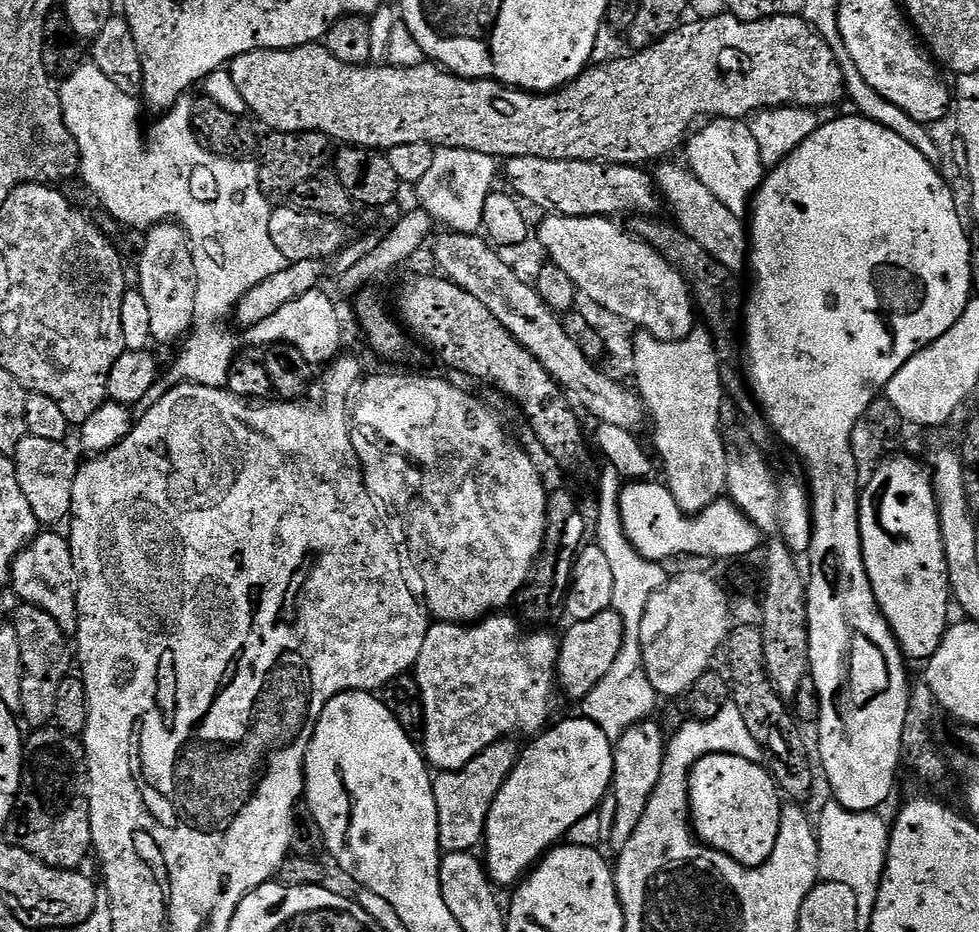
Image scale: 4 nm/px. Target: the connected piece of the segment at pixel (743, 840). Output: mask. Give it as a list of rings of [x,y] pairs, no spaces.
[[[715,752],[702,757],[688,778],[690,823],[695,835],[709,848],[725,852],[748,868],[765,864],[779,840],[782,792],[764,766],[747,756]]]

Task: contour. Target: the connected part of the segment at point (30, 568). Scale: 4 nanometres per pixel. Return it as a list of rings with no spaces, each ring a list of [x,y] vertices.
[[[41,531],[36,539],[16,556],[11,565],[10,580],[16,583],[16,592],[21,596],[21,601],[44,608],[50,613],[55,613],[56,608],[75,609],[78,587],[76,567],[68,541],[61,533],[59,536],[56,532]]]

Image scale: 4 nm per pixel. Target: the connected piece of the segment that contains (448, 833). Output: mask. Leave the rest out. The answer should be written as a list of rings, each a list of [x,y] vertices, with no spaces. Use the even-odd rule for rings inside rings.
[[[505,738],[491,744],[464,768],[459,768],[457,772],[440,772],[433,779],[434,802],[438,806],[440,847],[445,853],[472,852],[479,844],[481,847],[492,803],[518,763],[518,751],[516,752],[514,741],[515,739]]]

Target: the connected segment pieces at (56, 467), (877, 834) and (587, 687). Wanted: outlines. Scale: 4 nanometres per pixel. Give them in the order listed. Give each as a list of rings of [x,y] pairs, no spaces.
[[[27,435],[20,440],[13,453],[12,459],[15,464],[17,480],[39,523],[56,522],[63,517],[65,519],[71,513],[73,486],[76,481],[76,475],[79,472],[80,460],[76,458],[68,446],[63,441],[56,443],[46,438]]]
[[[829,802],[818,822],[818,837],[820,845],[819,879],[825,884],[841,884],[851,889],[860,888],[860,893],[873,897],[873,889],[877,880],[884,879],[884,867],[888,861],[888,838],[890,835],[889,821],[884,821],[876,812],[851,812],[835,802]]]
[[[609,610],[602,614],[594,614],[594,618],[575,621],[560,643],[560,658],[556,663],[558,684],[570,699],[576,702],[583,701],[585,696],[610,674],[610,666],[618,658],[618,654],[624,645],[624,619],[615,610]]]

